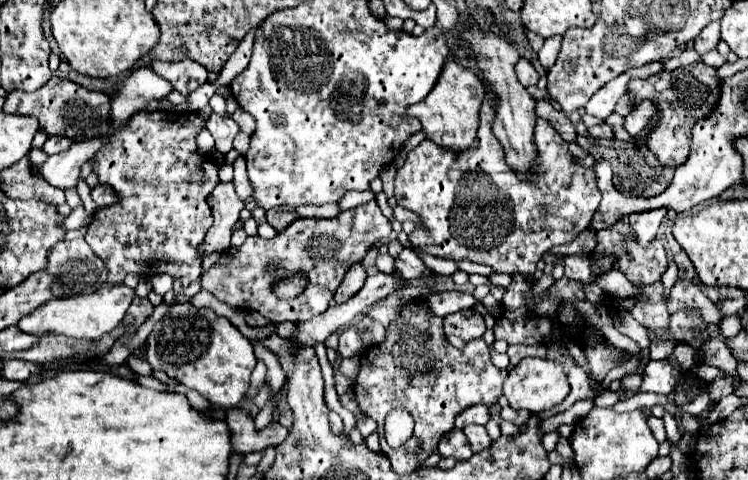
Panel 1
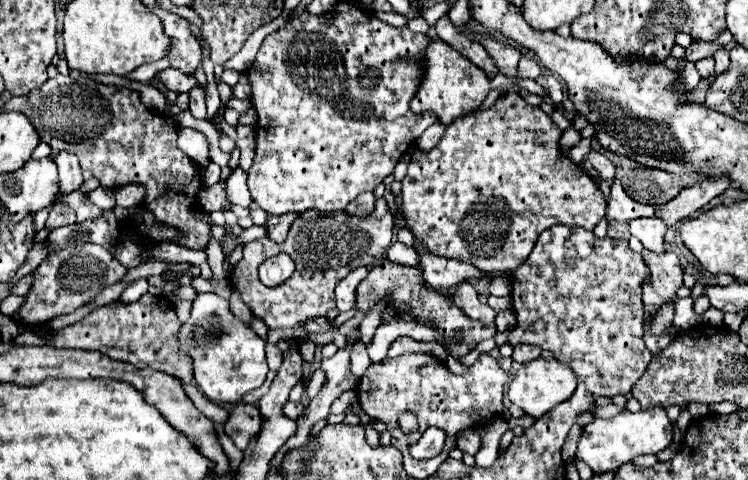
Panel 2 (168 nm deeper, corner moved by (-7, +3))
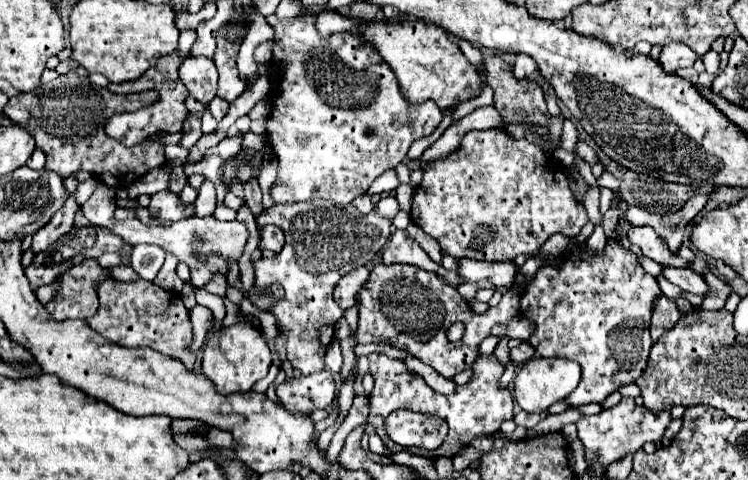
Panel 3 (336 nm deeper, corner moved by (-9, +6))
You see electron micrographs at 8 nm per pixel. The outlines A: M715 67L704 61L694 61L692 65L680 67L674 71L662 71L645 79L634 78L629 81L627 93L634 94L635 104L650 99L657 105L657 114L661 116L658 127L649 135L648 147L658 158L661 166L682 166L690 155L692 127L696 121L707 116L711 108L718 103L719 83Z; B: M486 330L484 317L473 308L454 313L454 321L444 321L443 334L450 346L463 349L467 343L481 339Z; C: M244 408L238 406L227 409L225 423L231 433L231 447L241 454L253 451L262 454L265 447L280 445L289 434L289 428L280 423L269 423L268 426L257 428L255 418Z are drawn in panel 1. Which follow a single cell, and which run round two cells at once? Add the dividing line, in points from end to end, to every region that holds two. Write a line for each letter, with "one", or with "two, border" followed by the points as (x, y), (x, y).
A: one
B: one
C: one

